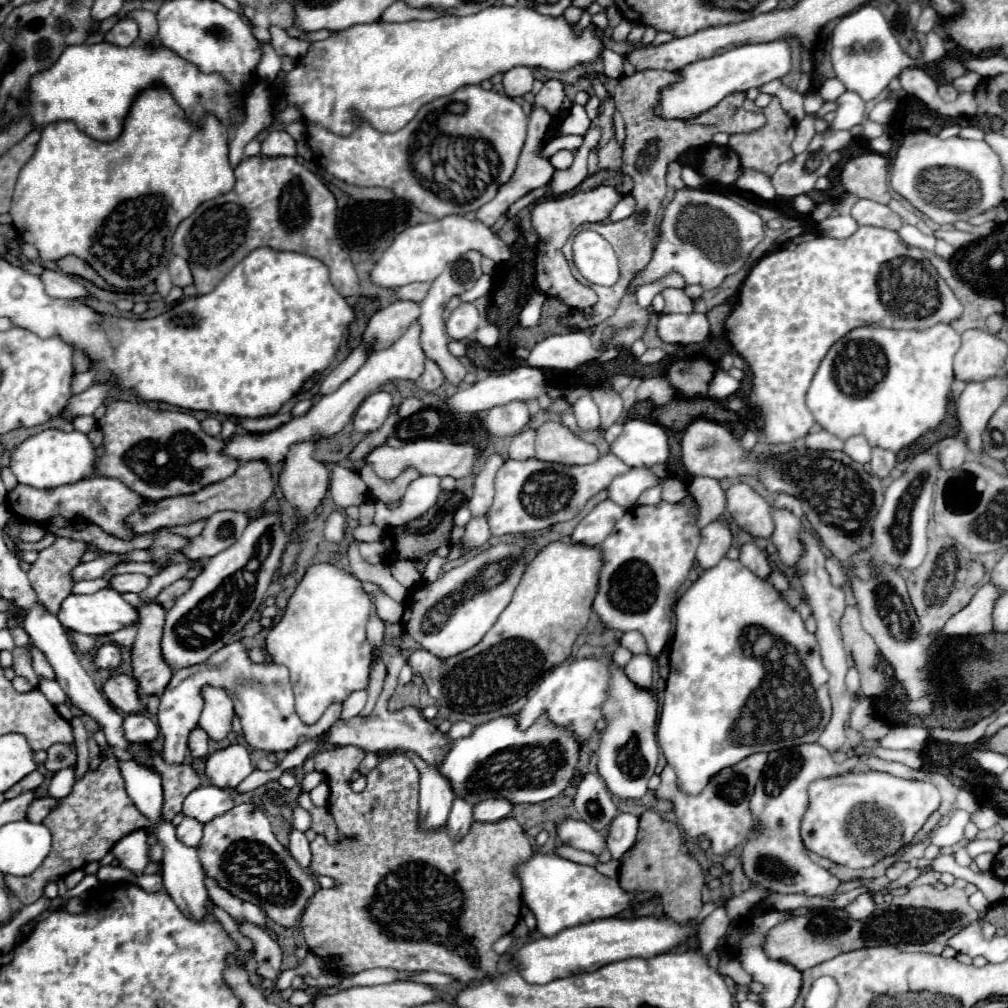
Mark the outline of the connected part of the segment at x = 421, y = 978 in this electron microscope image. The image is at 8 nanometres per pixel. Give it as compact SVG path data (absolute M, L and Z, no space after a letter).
M438 972L416 974L416 976L410 976L410 978L406 978L406 980L414 980L414 982L420 982L420 984L432 984L432 986L452 984L452 976L444 976L444 974L438 974Z

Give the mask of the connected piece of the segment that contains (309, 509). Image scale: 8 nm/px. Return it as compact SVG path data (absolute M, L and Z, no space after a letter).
M316 440L292 444L284 460L284 472L280 476L280 488L284 498L302 516L308 516L316 510L328 490L330 480L326 466L312 458L314 448Z

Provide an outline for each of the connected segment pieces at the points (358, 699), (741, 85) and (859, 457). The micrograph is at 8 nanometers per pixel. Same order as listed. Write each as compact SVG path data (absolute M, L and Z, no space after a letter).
M358 690L354 692L346 702L344 702L344 710L342 710L342 718L344 720L350 720L354 718L366 704L366 698L368 698L368 692L366 690Z
M774 40L764 44L748 44L740 48L726 50L720 56L698 60L682 68L680 80L662 90L662 100L658 114L662 118L694 118L708 108L716 106L724 96L734 92L746 92L750 88L760 88L762 84L782 78L790 72L790 44L788 40Z
M852 436L844 442L844 452L848 456L852 456L852 460L860 462L860 464L868 464L870 462L870 452L872 446L868 444L868 440L864 436Z

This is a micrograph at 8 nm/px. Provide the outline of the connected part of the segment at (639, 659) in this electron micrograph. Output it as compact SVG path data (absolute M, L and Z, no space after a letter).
M632 656L632 660L626 666L626 676L638 686L638 688L652 688L652 658L650 656Z

